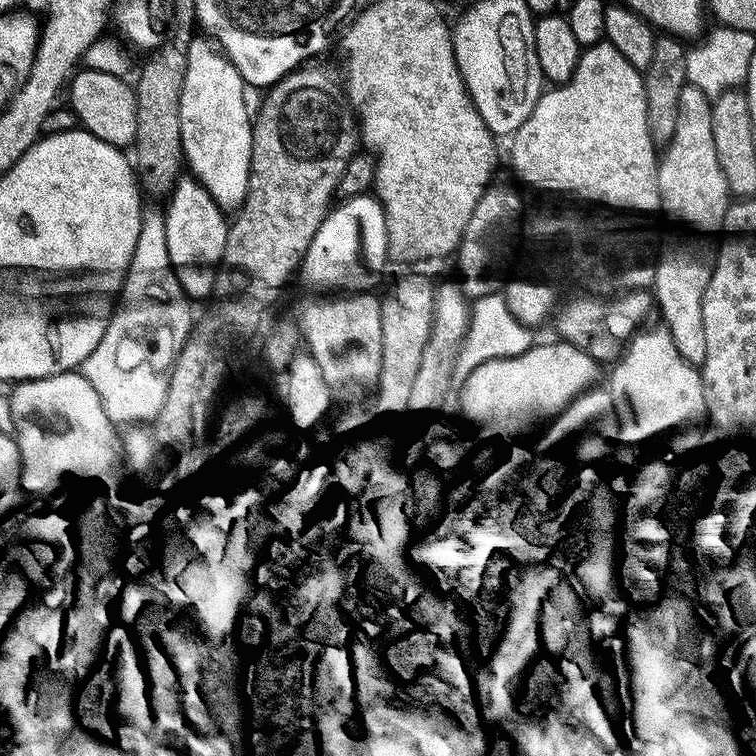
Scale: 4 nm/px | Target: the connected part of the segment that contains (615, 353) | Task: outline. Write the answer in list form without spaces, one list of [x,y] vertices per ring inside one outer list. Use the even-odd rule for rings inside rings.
[[[629,290],[613,295],[608,300],[595,300],[592,296],[576,296],[564,305],[559,305],[555,313],[556,332],[561,341],[582,349],[598,362],[615,362],[622,355],[622,345],[636,335],[645,323],[644,319],[654,312],[654,296],[648,290]],[[641,323],[641,324],[640,324]],[[640,324],[640,325],[639,325]],[[621,343],[621,344],[620,344]]]

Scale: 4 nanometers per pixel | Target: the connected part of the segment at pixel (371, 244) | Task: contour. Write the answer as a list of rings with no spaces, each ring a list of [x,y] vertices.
[[[372,194],[349,196],[340,203],[318,226],[318,234],[314,234],[314,242],[310,242],[304,255],[302,273],[316,288],[345,288],[343,291],[348,294],[363,293],[376,288],[380,271],[390,260],[386,218],[379,200]]]

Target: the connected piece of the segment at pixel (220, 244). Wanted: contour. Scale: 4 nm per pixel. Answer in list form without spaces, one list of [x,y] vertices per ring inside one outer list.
[[[180,178],[173,187],[163,209],[166,226],[166,250],[170,254],[172,272],[180,283],[189,301],[207,301],[212,295],[212,287],[216,281],[216,270],[226,250],[226,234],[229,221],[224,209],[210,198],[195,178]]]

